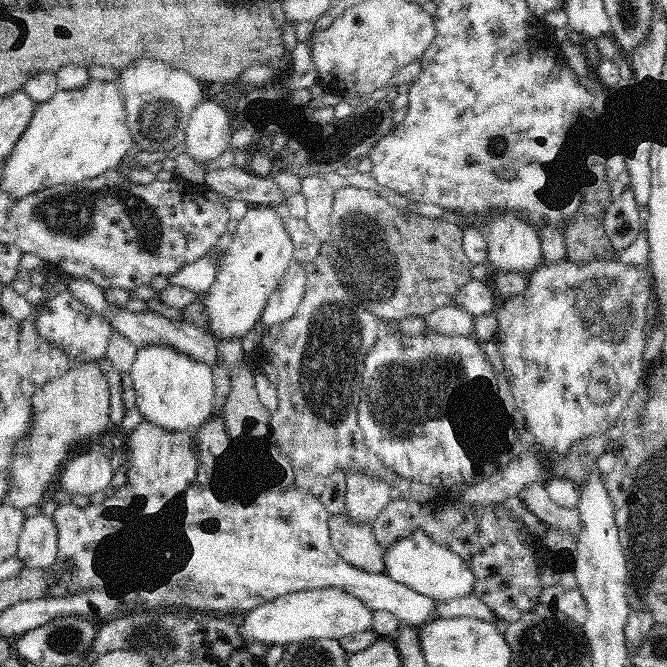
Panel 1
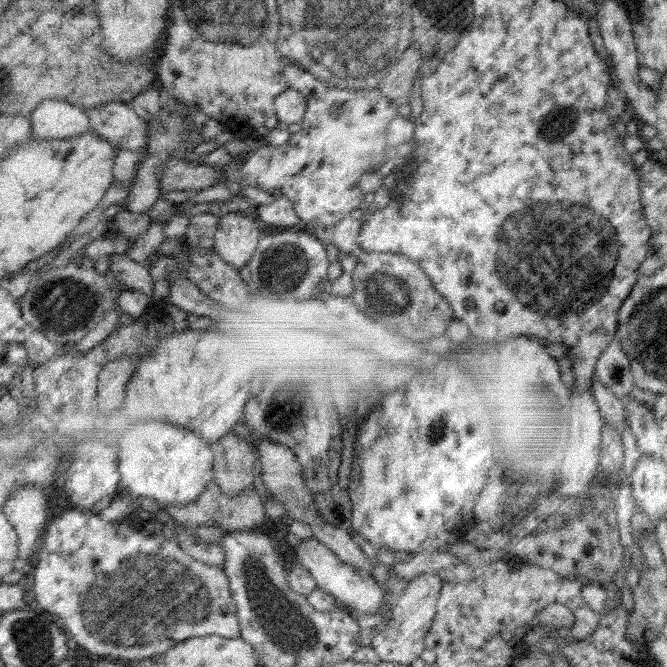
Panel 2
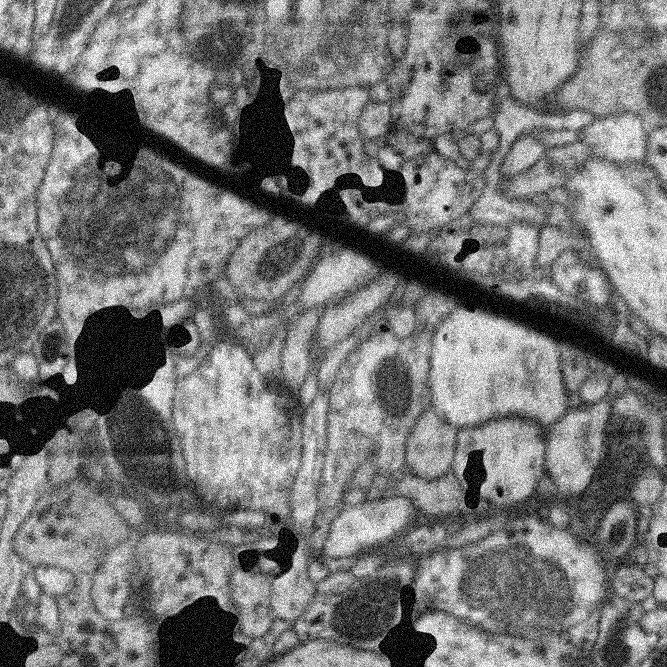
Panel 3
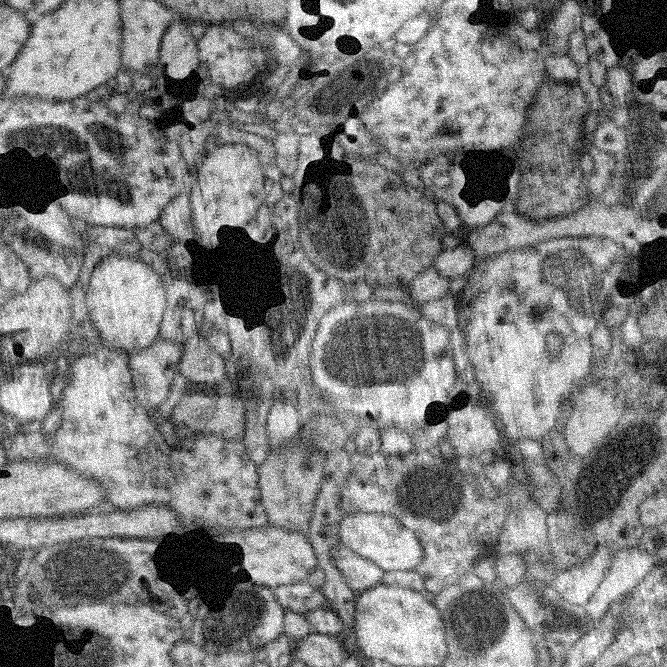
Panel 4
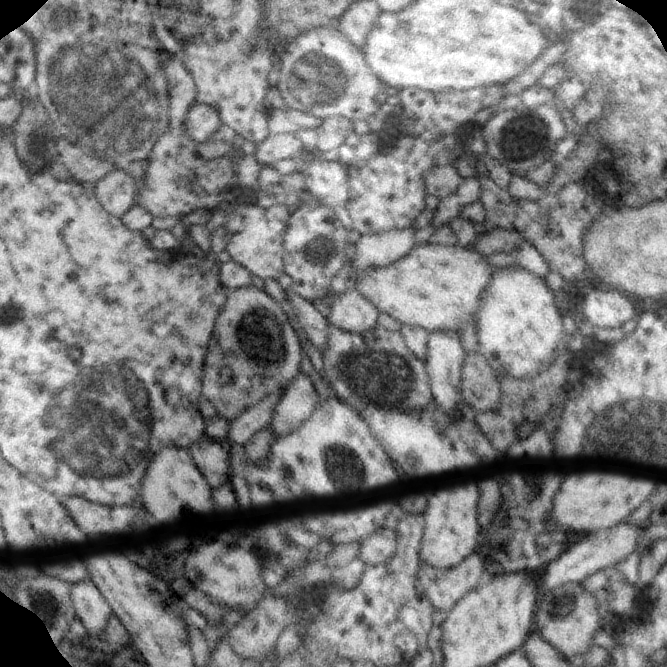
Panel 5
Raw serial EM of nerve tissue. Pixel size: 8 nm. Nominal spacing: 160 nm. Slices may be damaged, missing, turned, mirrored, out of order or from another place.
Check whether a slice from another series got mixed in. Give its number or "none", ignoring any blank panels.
none

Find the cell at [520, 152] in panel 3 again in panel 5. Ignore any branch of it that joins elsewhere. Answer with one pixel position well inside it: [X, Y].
[356, 23]

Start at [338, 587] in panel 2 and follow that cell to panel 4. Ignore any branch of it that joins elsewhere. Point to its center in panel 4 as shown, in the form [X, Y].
[383, 539]

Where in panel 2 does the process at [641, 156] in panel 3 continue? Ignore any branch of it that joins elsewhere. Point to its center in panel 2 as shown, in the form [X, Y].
[55, 119]

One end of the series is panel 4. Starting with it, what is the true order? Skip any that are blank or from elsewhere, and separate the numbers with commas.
4, 1, 5, 2, 3

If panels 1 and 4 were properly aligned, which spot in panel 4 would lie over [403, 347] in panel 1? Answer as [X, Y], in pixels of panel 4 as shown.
[360, 320]

